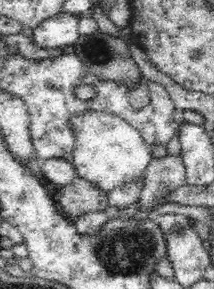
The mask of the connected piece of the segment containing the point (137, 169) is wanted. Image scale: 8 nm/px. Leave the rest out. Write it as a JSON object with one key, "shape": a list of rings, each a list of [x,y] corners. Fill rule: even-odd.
{"shape":[[[86,110],[68,118],[67,124],[74,136],[70,159],[77,176],[97,183],[105,193],[125,181],[144,176],[145,167],[153,156],[139,129],[131,123],[109,111]]]}

